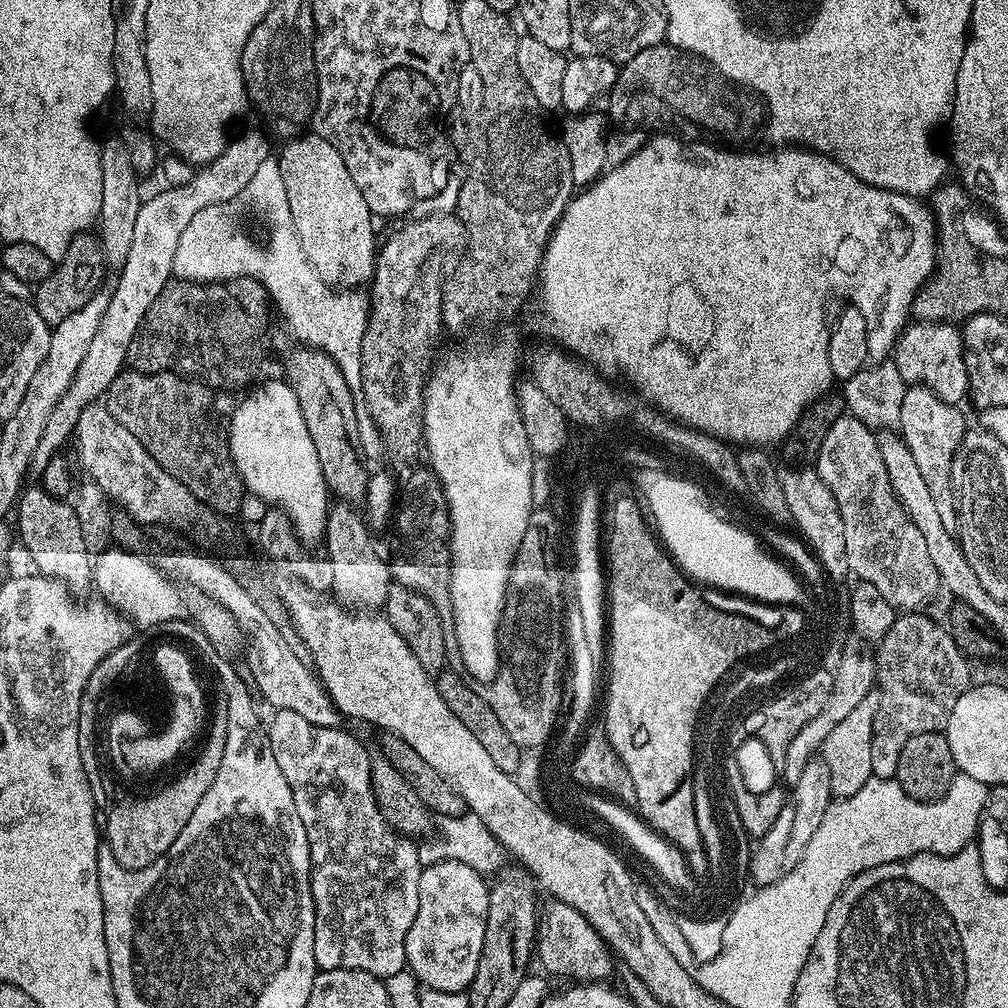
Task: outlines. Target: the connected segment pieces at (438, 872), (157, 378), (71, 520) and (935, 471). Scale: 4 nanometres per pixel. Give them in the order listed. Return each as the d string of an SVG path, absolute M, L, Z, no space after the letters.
M440 858L421 871L418 882L418 914L414 914L414 926L410 926L410 934L406 934L406 968L423 987L463 992L474 978L479 955L482 954L483 938L486 936L489 885L484 884L484 880L481 873L457 860Z
M123 370L111 382L106 393L110 414L170 474L178 478L186 490L207 504L221 517L235 517L246 489L238 469L232 465L228 445L228 427L236 409L229 393L205 384L199 378L189 378L179 372L133 372Z
M43 486L25 487L20 493L14 517L20 526L20 540L41 576L55 577L73 594L93 587L94 556L86 550L82 538L81 523L67 499L52 496Z
M912 386L905 391L902 398L902 418L898 429L910 454L914 454L914 463L918 465L918 471L926 481L930 498L934 498L938 506L942 526L946 526L946 530L951 533L956 530L957 506L952 483L952 463L955 462L956 453L960 451L960 445L964 443L966 435L964 416L960 410L955 404L942 402L942 398L938 398L938 394L934 394L929 388Z

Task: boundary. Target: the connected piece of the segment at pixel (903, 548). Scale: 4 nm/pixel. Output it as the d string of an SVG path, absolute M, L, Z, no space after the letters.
M845 414L838 418L838 422L834 422L834 426L830 426L830 430L826 430L826 438L822 441L822 450L816 456L814 461L814 469L821 476L822 480L830 488L830 493L834 494L834 499L838 502L838 510L840 511L840 518L845 527L845 562L847 564L847 571L853 572L857 581L865 580L873 583L874 586L882 592L883 598L893 605L893 607L904 614L920 614L925 611L924 608L936 596L936 591L941 591L942 585L940 576L935 568L931 566L923 566L924 568L916 568L926 560L926 538L922 538L922 530L918 530L918 526L914 526L914 522L904 511L904 507L900 505L900 500L896 496L896 491L892 488L890 474L886 470L886 462L882 460L882 450L880 449L880 441L877 433L869 428L867 424L863 424L858 417Z

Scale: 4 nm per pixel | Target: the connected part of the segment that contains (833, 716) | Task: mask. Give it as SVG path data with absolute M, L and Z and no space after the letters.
M858 648L846 652L846 656L842 658L842 668L840 674L836 678L836 694L832 696L830 704L823 707L810 722L802 726L798 734L795 735L790 746L787 748L787 757L782 761L782 772L786 774L787 783L789 785L796 784L798 778L801 777L804 770L810 763L813 754L820 748L823 741L826 740L826 735L834 730L840 722L851 712L856 710L858 706L865 703L869 697L868 694L875 687L876 678L876 663L875 659L869 652L860 652Z

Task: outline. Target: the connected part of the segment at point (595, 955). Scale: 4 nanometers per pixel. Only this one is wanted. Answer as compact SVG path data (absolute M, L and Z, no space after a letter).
M553 899L552 904L543 905L542 915L538 920L538 931L536 933L536 947L534 949L538 960L544 963L545 973L560 976L573 976L571 979L576 982L604 982L612 972L613 953L607 944L574 910L574 906L566 906L566 902Z

